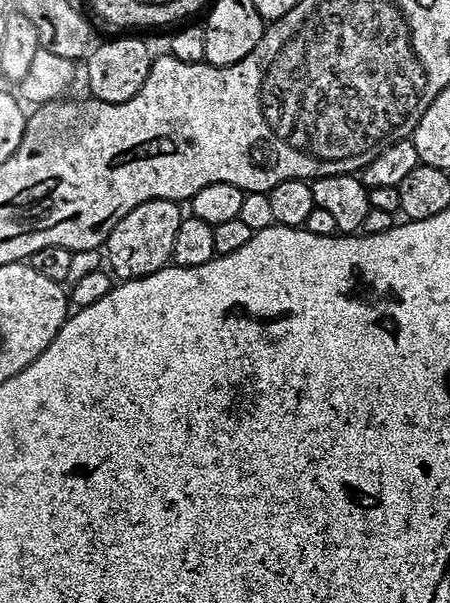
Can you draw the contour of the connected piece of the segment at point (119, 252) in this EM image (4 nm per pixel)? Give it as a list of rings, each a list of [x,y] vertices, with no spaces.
[[[152,200],[136,207],[121,221],[109,238],[108,247],[113,247],[113,268],[121,276],[153,276],[173,259],[175,235],[185,219],[184,207],[173,200]]]

